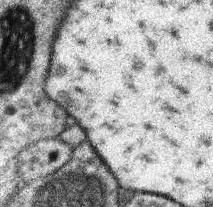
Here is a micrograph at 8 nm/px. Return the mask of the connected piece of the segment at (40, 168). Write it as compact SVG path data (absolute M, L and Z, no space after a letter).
M60 137L43 139L23 150L19 157L21 182L30 182L38 178L47 178L58 173L72 160L75 152L73 145L67 144Z

